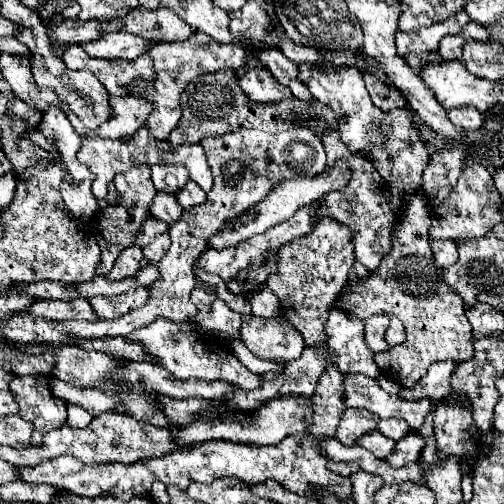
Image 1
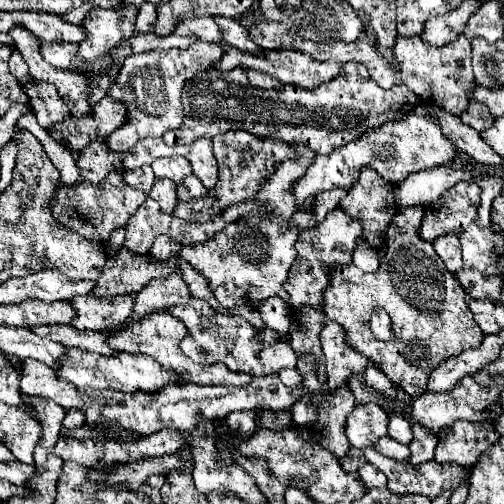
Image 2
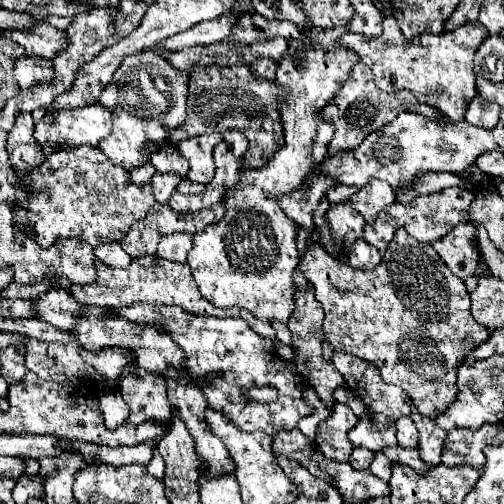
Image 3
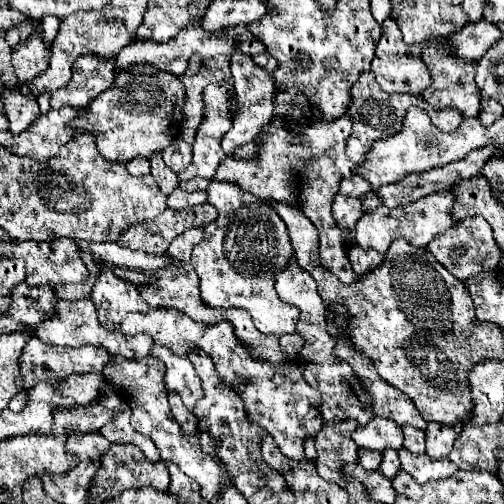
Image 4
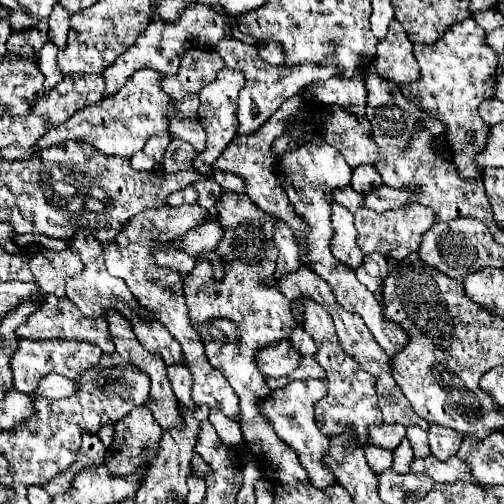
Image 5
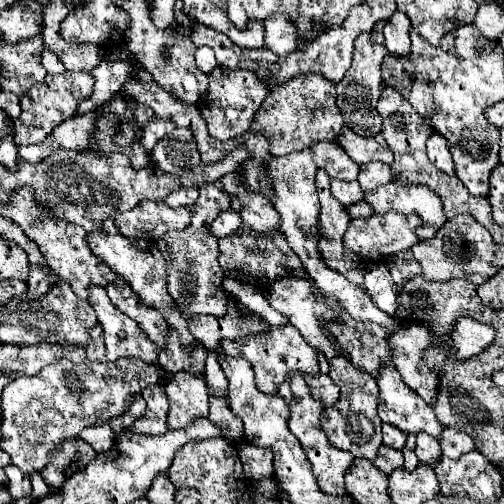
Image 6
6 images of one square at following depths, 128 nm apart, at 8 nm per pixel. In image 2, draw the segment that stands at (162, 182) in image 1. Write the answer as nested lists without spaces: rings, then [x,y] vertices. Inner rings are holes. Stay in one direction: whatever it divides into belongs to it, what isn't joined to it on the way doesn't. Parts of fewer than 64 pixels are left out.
[[[172,156],[172,158],[158,158],[154,164],[152,164],[152,170],[154,170],[154,176],[156,178],[168,178],[176,184],[180,184],[186,176],[192,174],[192,168],[190,168],[190,162],[186,158],[180,158],[180,156]]]

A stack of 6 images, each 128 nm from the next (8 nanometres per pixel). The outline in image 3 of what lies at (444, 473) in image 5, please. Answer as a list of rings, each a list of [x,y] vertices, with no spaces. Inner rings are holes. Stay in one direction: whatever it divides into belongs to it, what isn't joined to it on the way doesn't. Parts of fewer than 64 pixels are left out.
[[[392,446],[392,448],[382,448],[384,456],[388,456],[392,462],[400,462],[400,464],[406,464],[410,468],[414,468],[416,472],[424,472],[432,466],[424,464],[418,456],[418,450],[412,450],[412,448],[402,448],[402,446]]]

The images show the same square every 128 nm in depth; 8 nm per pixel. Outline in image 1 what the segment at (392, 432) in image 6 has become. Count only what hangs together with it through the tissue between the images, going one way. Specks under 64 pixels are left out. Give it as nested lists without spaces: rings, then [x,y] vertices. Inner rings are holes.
[[[348,408],[348,410],[342,412],[342,418],[340,418],[340,424],[338,424],[334,438],[340,440],[342,444],[354,444],[360,434],[374,432],[376,422],[378,422],[378,416],[370,414],[368,410]]]

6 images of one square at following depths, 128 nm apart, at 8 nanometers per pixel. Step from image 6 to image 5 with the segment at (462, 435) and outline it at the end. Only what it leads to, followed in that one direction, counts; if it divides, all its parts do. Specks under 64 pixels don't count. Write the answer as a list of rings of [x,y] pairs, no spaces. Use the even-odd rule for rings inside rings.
[[[430,424],[428,440],[430,440],[432,456],[436,456],[438,460],[446,460],[458,452],[458,448],[462,444],[462,434],[452,428]]]

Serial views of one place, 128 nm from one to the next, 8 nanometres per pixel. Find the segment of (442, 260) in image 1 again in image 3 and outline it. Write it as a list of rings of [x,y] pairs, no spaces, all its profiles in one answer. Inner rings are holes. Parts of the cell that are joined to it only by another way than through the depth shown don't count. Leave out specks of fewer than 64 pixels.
[[[460,224],[450,234],[432,244],[446,266],[462,280],[472,276],[478,266],[478,250],[472,244],[474,238],[476,228],[472,224]]]

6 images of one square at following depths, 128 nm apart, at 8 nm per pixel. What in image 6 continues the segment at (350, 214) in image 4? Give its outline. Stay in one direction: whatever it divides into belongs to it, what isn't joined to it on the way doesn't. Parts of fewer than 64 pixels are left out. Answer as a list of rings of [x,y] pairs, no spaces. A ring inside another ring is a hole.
[[[332,180],[332,196],[342,202],[346,208],[352,206],[354,202],[360,202],[364,192],[358,186],[358,182],[340,182],[340,180]]]

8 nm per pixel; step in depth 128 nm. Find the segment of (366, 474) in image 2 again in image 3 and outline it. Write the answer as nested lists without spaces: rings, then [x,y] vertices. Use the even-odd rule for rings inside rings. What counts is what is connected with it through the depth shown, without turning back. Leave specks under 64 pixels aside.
[[[378,452],[368,470],[370,470],[374,476],[378,476],[382,482],[388,482],[388,480],[390,480],[390,464],[392,464],[392,462],[390,462],[382,452]]]

